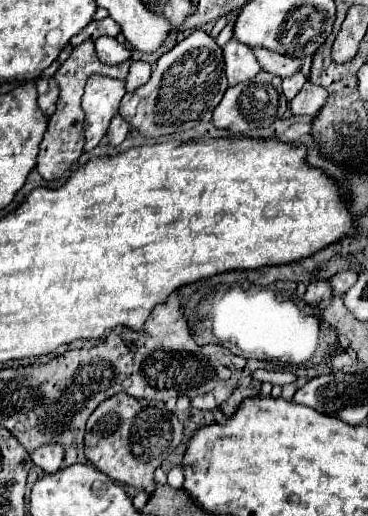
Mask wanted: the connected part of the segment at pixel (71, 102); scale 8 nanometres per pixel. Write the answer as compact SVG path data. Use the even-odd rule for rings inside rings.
M85 41L79 47L73 49L71 57L57 69L57 73L53 75L53 79L57 79L59 85L59 101L57 101L57 109L55 115L49 119L49 127L47 133L41 141L39 147L39 157L37 157L37 171L41 173L41 177L45 181L59 181L67 171L73 169L73 165L77 163L77 159L83 153L83 145L85 145L85 137L83 137L83 109L81 109L81 95L83 95L83 87L89 75L99 73L99 75L109 75L115 79L125 79L129 71L129 65L103 65L97 59L93 41Z

